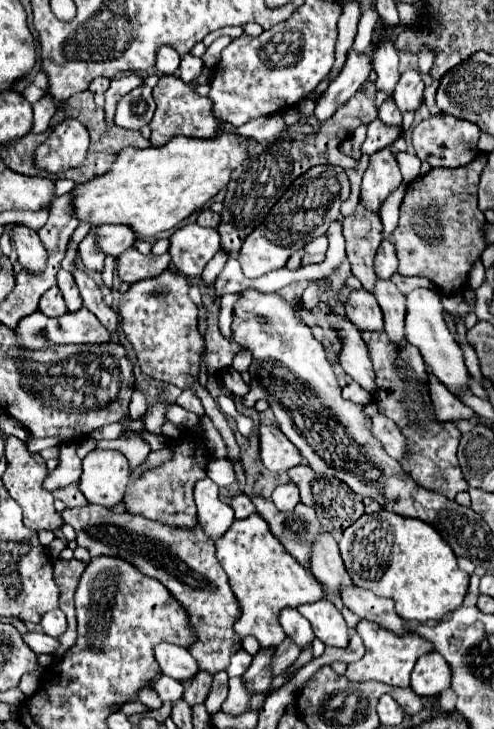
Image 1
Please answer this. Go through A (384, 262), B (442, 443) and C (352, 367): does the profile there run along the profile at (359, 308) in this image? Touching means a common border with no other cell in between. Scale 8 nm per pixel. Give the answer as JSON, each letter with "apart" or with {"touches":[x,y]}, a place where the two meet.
{"A":"apart","B":{"touches":[372,330]},"C":{"touches":[351,321]}}

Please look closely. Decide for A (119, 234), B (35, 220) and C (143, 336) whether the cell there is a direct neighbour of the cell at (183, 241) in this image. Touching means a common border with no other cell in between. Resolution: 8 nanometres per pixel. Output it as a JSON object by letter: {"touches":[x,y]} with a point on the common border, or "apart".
{"A":"apart","B":"apart","C":{"touches":[180,271]}}

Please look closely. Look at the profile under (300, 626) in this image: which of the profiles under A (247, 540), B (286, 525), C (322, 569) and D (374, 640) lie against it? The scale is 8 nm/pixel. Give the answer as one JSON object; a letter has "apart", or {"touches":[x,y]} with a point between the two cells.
{"A":{"touches":[279,620]},"B":"apart","C":"apart","D":"apart"}

